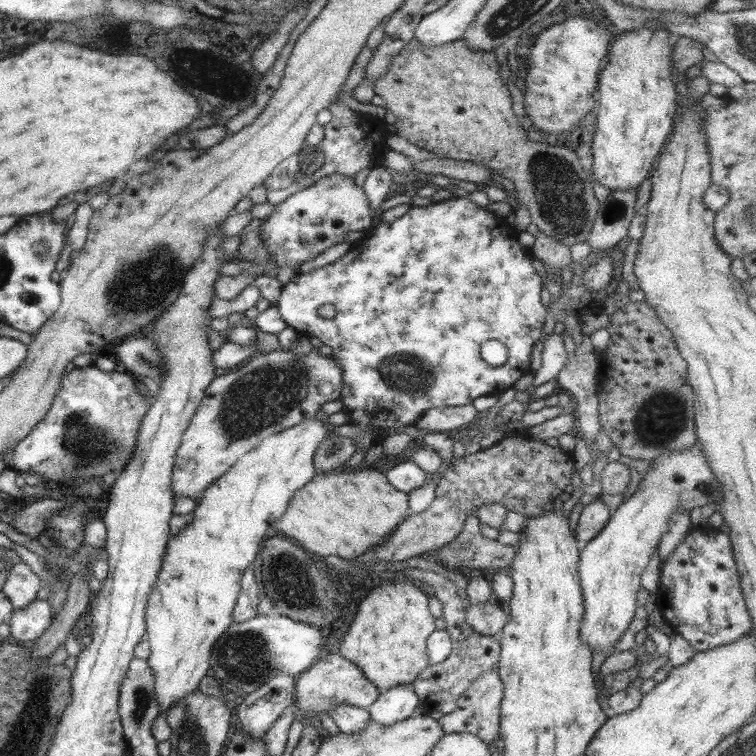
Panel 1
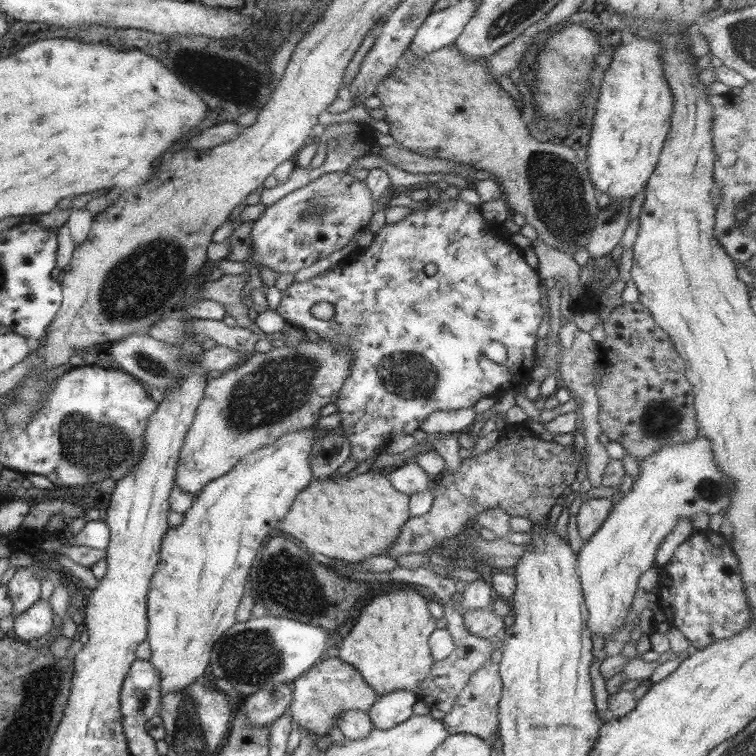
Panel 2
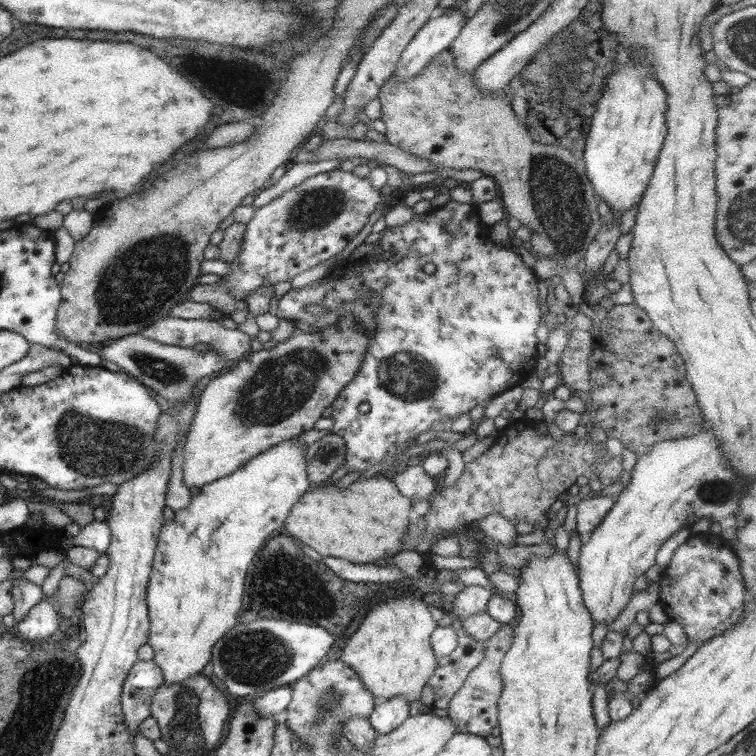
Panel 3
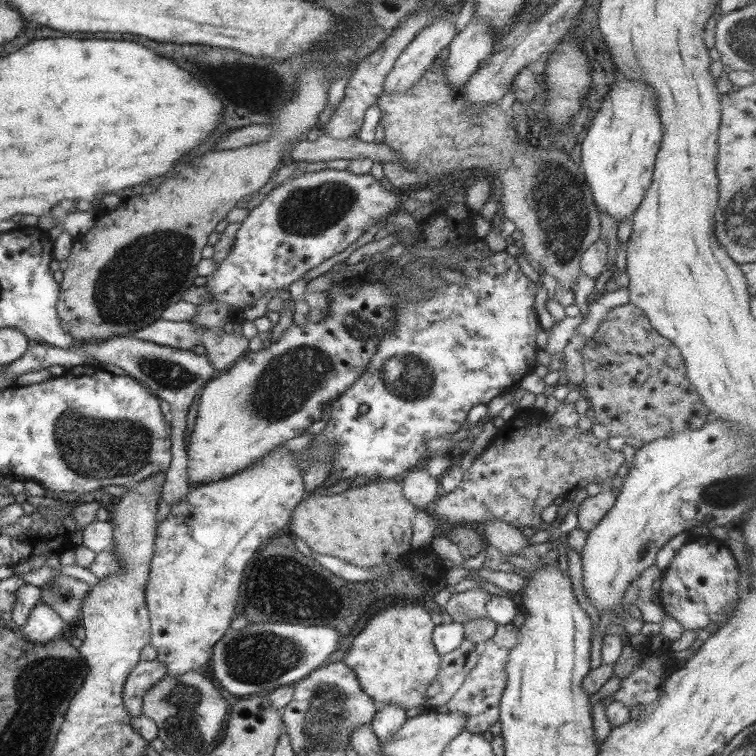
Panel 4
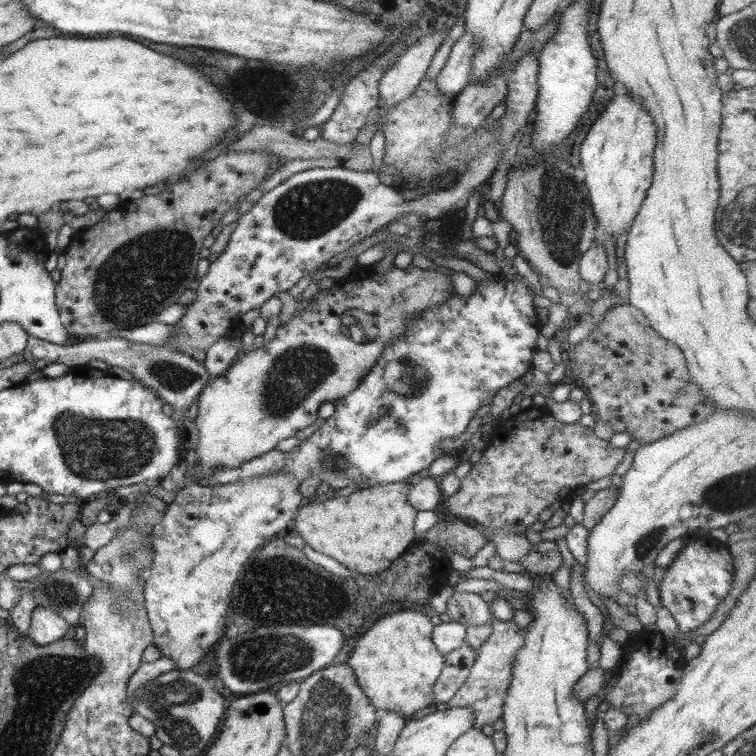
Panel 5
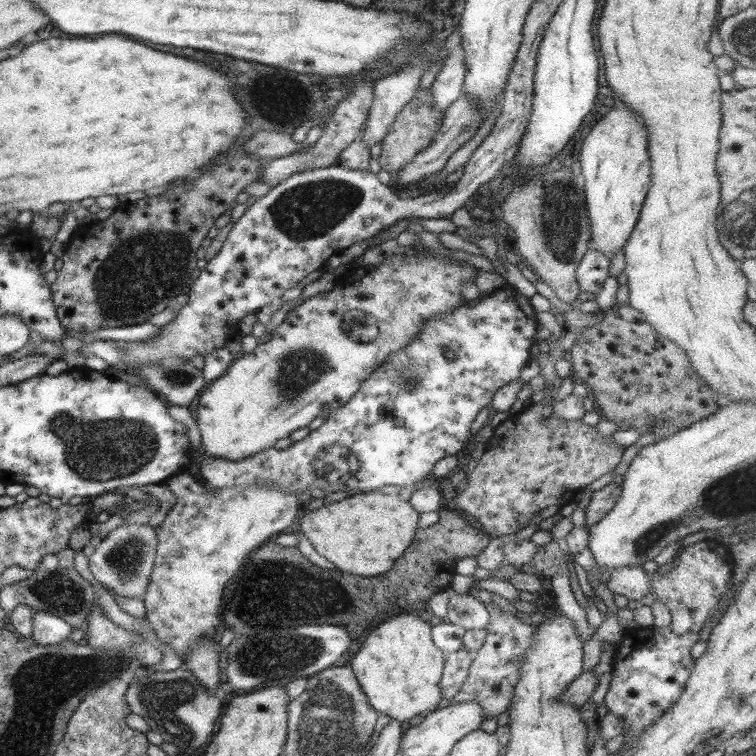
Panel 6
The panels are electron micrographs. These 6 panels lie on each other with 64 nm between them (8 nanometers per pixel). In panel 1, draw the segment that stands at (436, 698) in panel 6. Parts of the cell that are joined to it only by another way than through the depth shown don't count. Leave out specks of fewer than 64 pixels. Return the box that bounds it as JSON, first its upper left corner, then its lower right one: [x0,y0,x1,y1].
[340,579,435,693]

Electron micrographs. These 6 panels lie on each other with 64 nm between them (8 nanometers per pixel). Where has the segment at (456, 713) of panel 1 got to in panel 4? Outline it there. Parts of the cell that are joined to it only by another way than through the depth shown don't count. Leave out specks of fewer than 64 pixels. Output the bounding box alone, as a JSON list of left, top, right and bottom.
[446,623,519,734]

